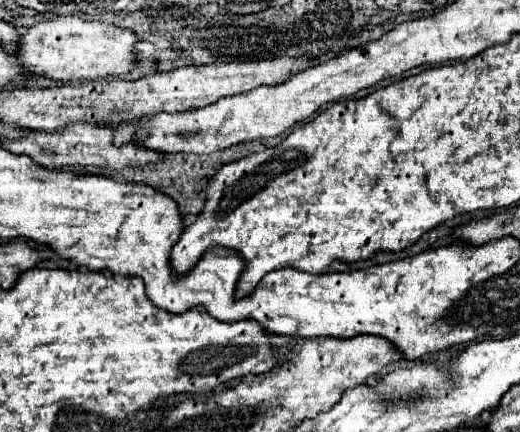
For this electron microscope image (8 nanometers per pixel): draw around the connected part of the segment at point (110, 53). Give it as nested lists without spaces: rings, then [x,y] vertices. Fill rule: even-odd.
[[[58,16],[52,20],[44,20],[32,28],[28,28],[22,34],[20,40],[20,50],[16,52],[16,58],[36,76],[48,76],[52,80],[96,80],[96,78],[106,78],[106,76],[124,76],[136,68],[136,34],[128,28],[118,28],[114,24],[104,24],[104,22],[92,22],[92,20],[82,20],[78,16]]]

